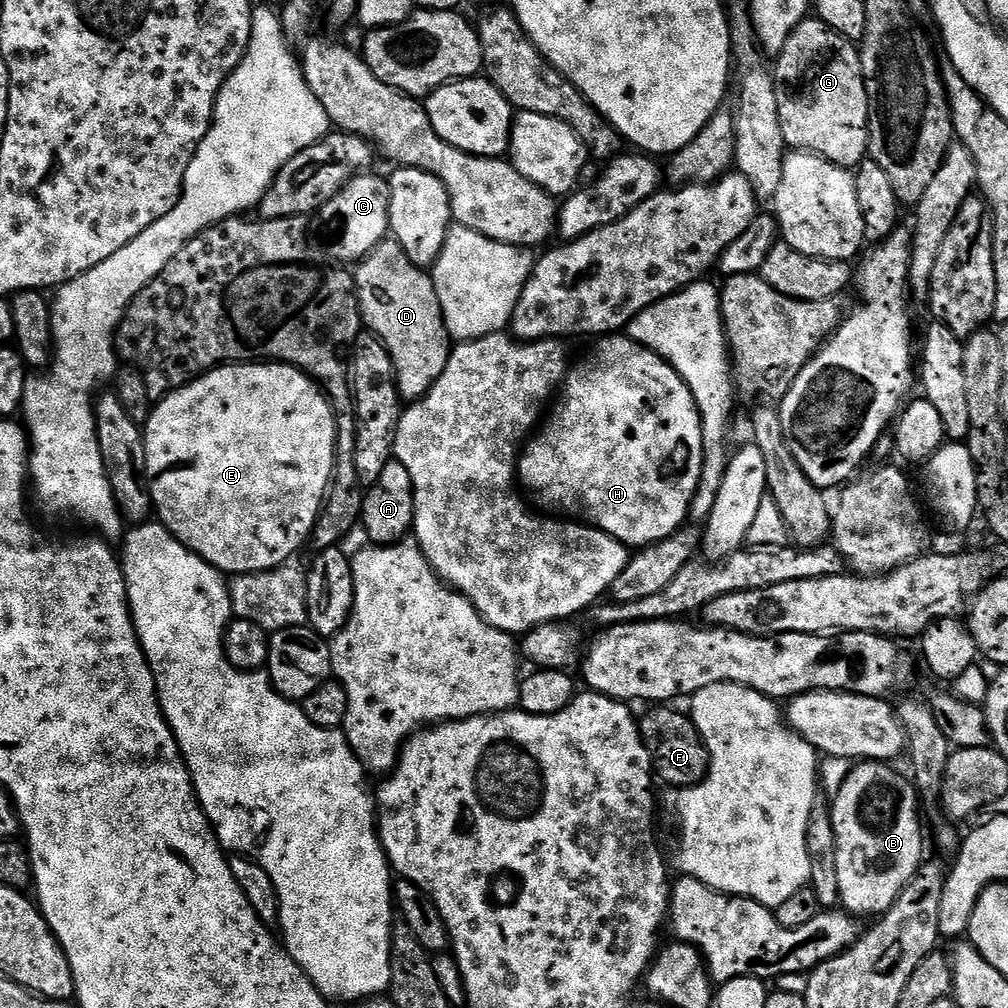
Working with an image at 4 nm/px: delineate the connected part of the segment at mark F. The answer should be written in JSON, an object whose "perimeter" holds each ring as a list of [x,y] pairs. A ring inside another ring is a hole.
{"perimeter":[[[652,706],[648,713],[639,717],[638,723],[644,738],[644,744],[652,756],[652,770],[657,777],[660,776],[672,787],[672,790],[682,788],[693,788],[694,785],[704,781],[708,775],[708,748],[700,736],[700,731],[696,729],[696,723],[692,720],[687,711],[679,712],[676,706]]]}

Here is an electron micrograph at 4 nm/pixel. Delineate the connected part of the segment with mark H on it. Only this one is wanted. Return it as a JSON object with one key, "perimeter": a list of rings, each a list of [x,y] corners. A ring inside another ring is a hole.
{"perimeter":[[[609,334],[597,339],[595,344],[596,349],[585,360],[580,360],[577,364],[575,361],[569,367],[568,374],[564,377],[564,383],[559,389],[558,399],[555,401],[556,409],[552,413],[550,413],[551,411],[547,413],[542,427],[523,445],[518,456],[518,484],[526,496],[526,491],[528,491],[527,499],[541,513],[555,514],[560,518],[571,518],[573,521],[599,528],[600,531],[605,532],[608,536],[613,536],[621,544],[639,550],[647,548],[649,544],[657,544],[659,540],[664,540],[670,534],[679,532],[689,519],[692,511],[692,499],[696,493],[704,465],[700,412],[696,408],[696,403],[686,382],[656,352],[651,352],[649,348],[643,348],[637,340],[627,334]]]}

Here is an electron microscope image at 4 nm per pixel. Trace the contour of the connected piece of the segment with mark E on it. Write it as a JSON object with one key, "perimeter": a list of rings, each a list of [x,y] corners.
{"perimeter":[[[241,362],[225,364],[205,372],[185,388],[168,393],[153,407],[148,421],[143,424],[146,462],[144,479],[148,493],[152,495],[152,506],[159,523],[169,528],[194,554],[198,554],[221,574],[241,576],[247,572],[265,572],[289,563],[288,560],[300,547],[309,543],[320,509],[326,503],[330,485],[336,470],[336,416],[331,403],[319,383],[307,372],[293,368],[290,364],[275,362]]]}

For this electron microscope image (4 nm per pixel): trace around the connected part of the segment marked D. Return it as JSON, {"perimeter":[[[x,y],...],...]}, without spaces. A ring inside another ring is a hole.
{"perimeter":[[[386,238],[354,268],[356,299],[367,331],[386,346],[396,371],[396,389],[408,402],[419,402],[442,378],[450,355],[450,337],[444,324],[431,275],[415,268],[402,246]]]}

